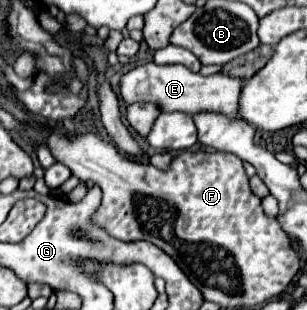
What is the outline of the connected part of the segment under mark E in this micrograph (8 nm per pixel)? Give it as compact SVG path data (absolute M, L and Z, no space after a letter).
M147 62L125 72L119 80L119 88L121 98L127 106L135 102L151 102L161 112L175 112L175 110L185 114L219 112L225 116L235 116L235 104L239 100L243 80L235 80L225 74L201 76L185 66L159 66L155 62Z

